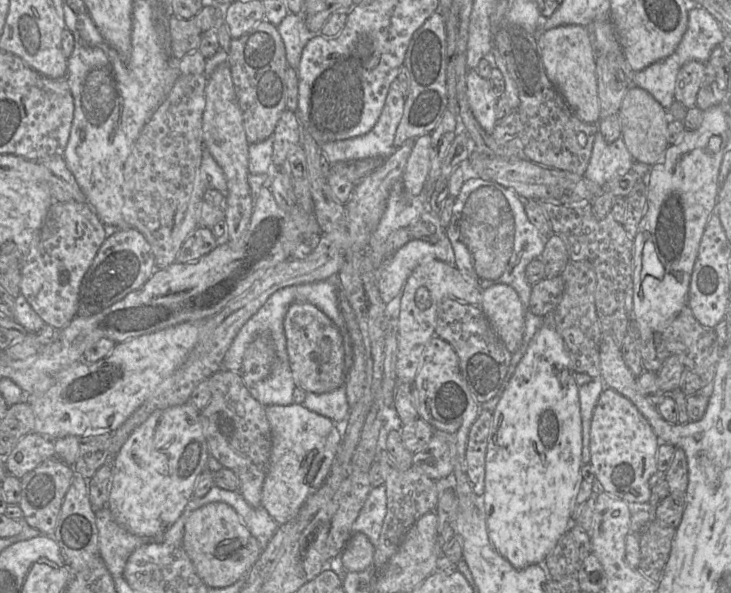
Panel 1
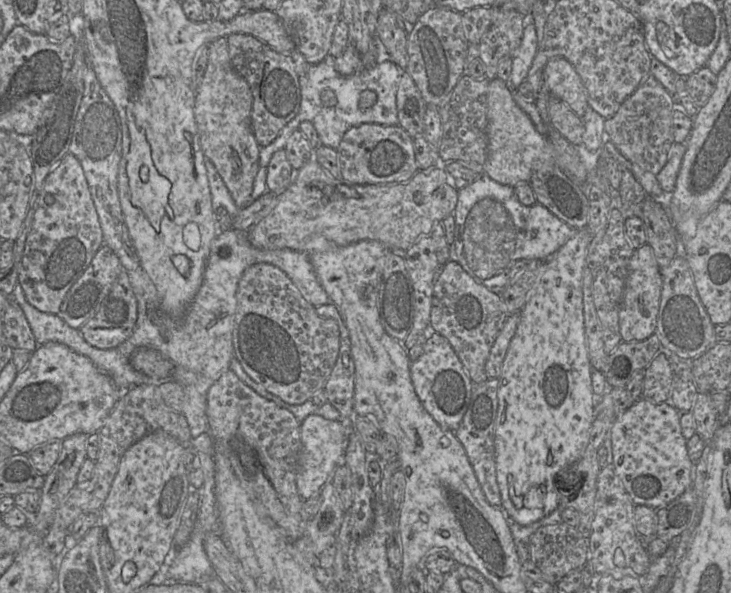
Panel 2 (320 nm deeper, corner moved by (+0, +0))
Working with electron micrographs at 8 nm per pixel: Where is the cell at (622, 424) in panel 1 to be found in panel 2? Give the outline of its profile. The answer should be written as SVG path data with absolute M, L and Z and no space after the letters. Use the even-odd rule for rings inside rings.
M641 398L616 417L611 427L613 468L635 505L658 510L692 486L694 465L682 435L681 413L670 400L654 404Z

